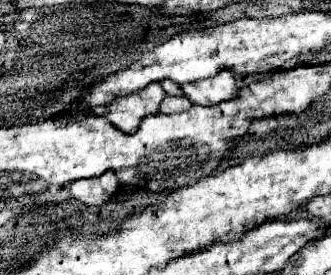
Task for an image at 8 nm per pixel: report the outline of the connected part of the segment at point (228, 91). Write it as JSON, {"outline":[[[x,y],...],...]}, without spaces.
{"outline":[[[218,73],[216,77],[206,79],[206,81],[184,83],[184,85],[180,85],[180,89],[194,105],[216,105],[220,101],[228,101],[228,99],[236,97],[238,83],[230,73],[226,73],[226,75]]]}

